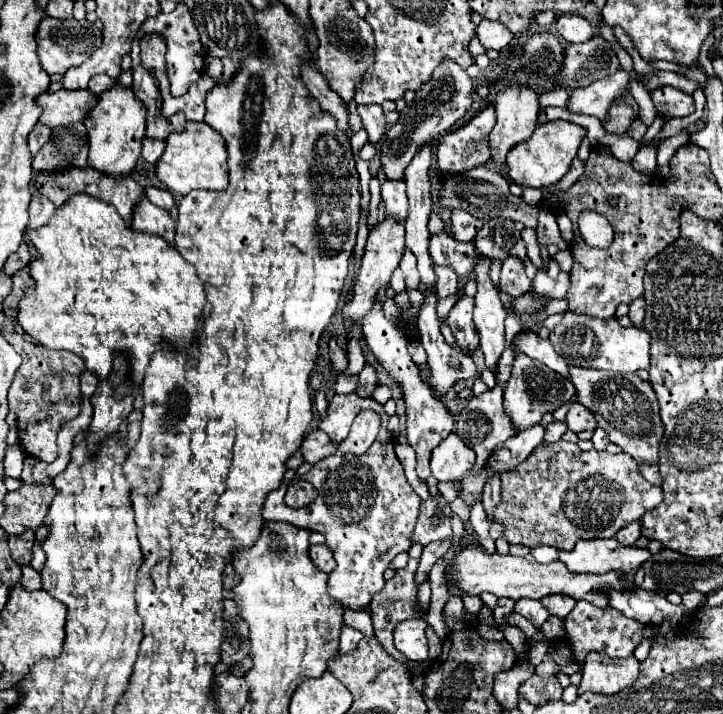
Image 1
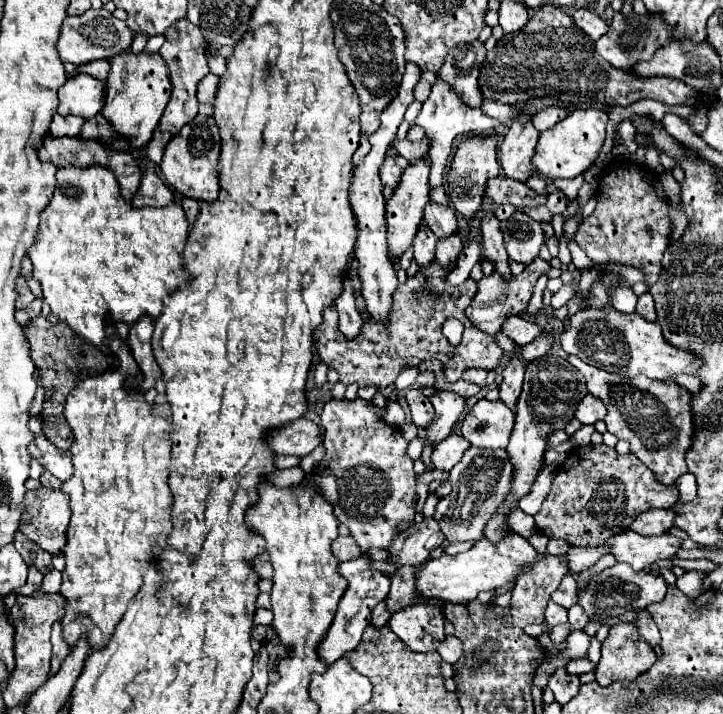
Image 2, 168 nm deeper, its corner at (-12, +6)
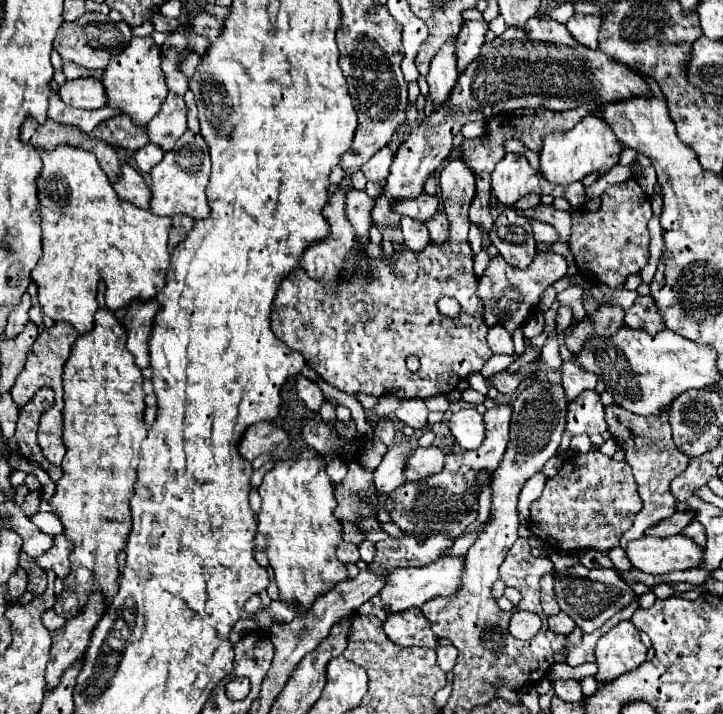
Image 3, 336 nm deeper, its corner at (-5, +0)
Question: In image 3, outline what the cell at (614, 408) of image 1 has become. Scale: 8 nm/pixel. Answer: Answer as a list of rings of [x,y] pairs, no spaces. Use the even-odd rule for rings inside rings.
[[[609,406],[605,408],[605,418],[609,424],[611,436],[617,440],[617,444],[625,452],[625,460],[633,468],[637,490],[643,500],[643,508],[635,516],[631,530],[627,530],[625,536],[621,536],[621,548],[625,550],[625,546],[631,540],[639,540],[647,528],[655,526],[657,522],[677,512],[677,500],[673,498],[669,484],[677,474],[681,474],[681,470],[685,470],[685,466],[689,464],[689,458],[685,458],[685,454],[681,454],[677,446],[673,446],[667,412],[659,416],[635,416],[635,414],[629,414],[627,410],[621,410],[619,406]]]

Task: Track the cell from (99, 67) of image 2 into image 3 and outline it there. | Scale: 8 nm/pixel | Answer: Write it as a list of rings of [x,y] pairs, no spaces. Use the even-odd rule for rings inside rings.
[[[65,60],[65,62],[63,62],[63,74],[65,74],[67,80],[75,80],[75,78],[81,78],[81,76],[87,78],[91,72],[85,70],[85,68],[81,68],[81,66],[75,66],[75,64],[69,62],[69,60]]]

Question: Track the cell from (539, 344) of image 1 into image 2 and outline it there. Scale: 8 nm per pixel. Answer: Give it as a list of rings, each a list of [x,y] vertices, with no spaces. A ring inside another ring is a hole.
[[[510,316],[510,318],[506,318],[506,322],[502,326],[502,332],[506,336],[510,336],[520,346],[524,346],[524,344],[536,340],[538,336],[544,336],[546,334],[546,330],[540,324],[528,322],[522,316]]]

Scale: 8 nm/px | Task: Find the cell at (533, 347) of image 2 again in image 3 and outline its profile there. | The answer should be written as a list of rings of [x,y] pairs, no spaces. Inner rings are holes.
[[[561,304],[559,310],[557,310],[557,334],[565,334],[569,330],[573,322],[573,312],[571,312],[571,306],[567,304]]]

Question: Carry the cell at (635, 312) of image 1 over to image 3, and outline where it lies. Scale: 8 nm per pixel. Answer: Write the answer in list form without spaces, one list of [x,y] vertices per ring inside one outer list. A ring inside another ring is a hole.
[[[637,296],[635,304],[625,310],[625,326],[635,330],[645,330],[649,334],[661,332],[665,328],[663,318],[657,310],[653,296]]]

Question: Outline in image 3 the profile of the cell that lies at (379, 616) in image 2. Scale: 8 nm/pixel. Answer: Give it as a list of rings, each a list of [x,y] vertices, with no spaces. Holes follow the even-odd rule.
[[[437,558],[437,562],[431,562],[427,566],[421,568],[413,568],[413,570],[393,570],[387,576],[387,584],[383,586],[383,590],[373,596],[369,602],[365,602],[363,606],[357,608],[359,614],[373,614],[379,620],[385,620],[389,614],[393,612],[403,612],[407,608],[413,606],[423,606],[425,602],[429,602],[429,598],[437,598],[437,596],[453,596],[457,594],[459,586],[461,586],[461,560],[463,558]]]

